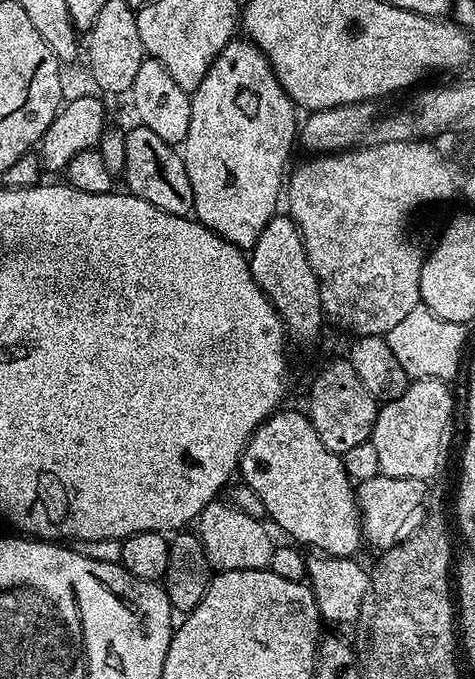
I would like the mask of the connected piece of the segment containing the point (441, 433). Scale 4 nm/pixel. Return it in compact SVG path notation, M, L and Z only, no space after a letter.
M413 379L402 398L394 398L394 402L379 405L371 442L378 453L380 475L418 478L428 482L443 466L444 459L448 456L448 435L452 432L452 392L447 386L449 385L443 379Z

